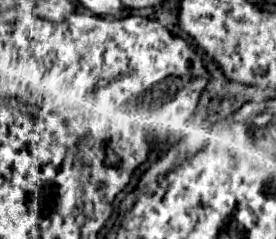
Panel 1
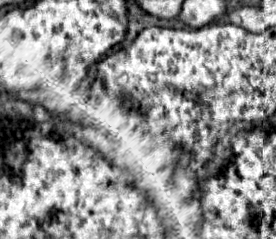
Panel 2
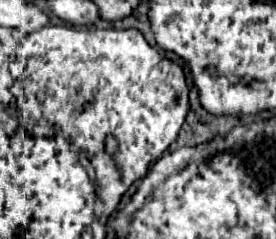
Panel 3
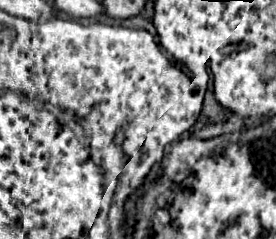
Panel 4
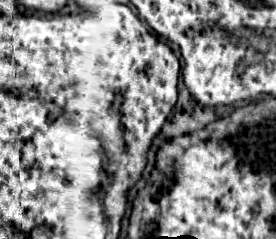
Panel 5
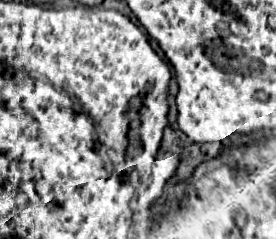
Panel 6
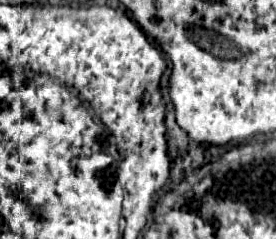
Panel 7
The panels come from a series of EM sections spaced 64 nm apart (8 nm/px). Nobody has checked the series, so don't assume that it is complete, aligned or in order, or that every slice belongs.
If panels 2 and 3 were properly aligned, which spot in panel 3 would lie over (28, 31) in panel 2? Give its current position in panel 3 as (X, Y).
(256, 31)

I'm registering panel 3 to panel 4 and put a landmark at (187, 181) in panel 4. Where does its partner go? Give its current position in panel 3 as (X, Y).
(173, 194)

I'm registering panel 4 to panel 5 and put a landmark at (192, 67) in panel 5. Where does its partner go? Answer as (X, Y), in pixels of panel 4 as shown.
(218, 79)

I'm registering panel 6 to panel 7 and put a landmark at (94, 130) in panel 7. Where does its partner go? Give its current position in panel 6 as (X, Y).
(91, 131)

